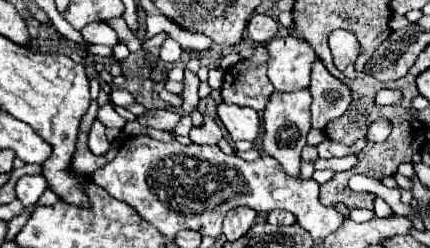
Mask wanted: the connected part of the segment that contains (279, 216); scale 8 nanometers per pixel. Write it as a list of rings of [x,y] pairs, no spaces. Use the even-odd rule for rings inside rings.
[[[274,210],[272,214],[268,214],[268,222],[270,224],[294,224],[296,222],[296,218],[294,218],[294,214],[290,214],[290,212],[286,212],[286,210]]]

